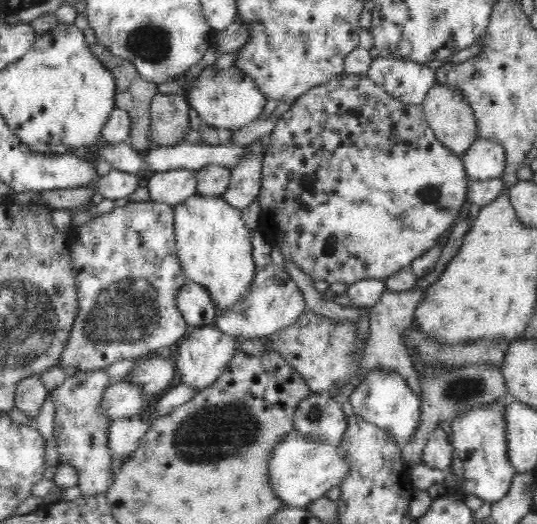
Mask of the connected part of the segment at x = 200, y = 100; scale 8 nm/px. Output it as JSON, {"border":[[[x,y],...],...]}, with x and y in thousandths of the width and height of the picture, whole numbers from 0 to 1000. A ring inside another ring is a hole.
{"border":[[[430,126],[421,135],[410,134],[410,139],[402,139],[402,143],[384,139],[378,132],[369,139],[369,145],[358,155],[361,166],[354,170],[350,185],[354,185],[352,200],[358,200],[356,210],[372,219],[372,233],[400,244],[441,248],[490,221],[497,187],[479,166],[477,153],[458,155],[458,151],[451,151],[447,134],[449,130]]]}

